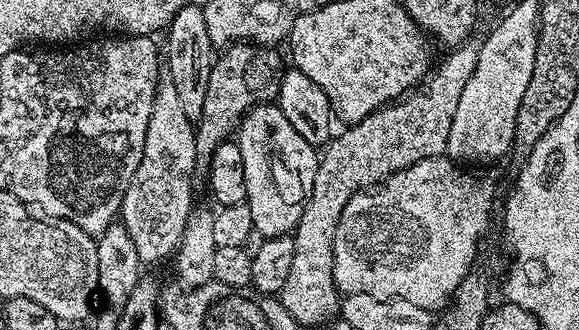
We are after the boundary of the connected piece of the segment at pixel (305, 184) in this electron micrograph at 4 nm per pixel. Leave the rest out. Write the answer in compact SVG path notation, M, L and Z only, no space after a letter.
M259 103L247 109L236 130L240 155L244 155L245 204L252 211L252 223L267 237L284 237L298 228L298 220L312 195L320 153L284 119L277 104Z

